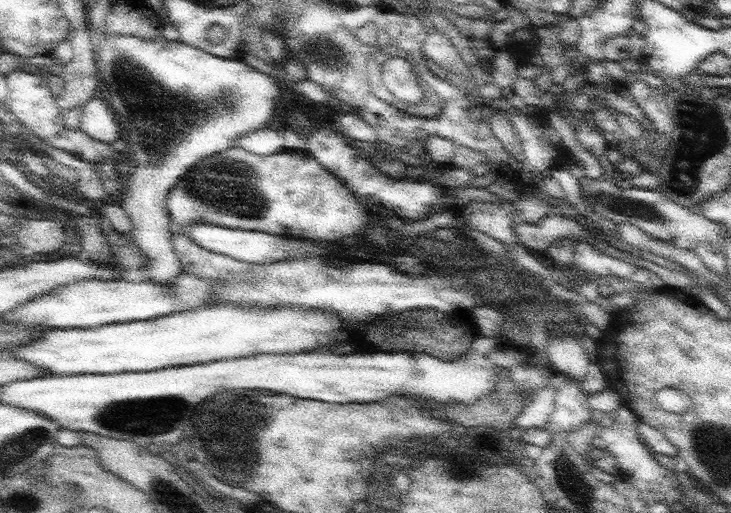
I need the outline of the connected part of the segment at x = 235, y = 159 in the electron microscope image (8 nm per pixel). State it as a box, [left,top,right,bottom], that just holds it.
[168,148,374,242]

